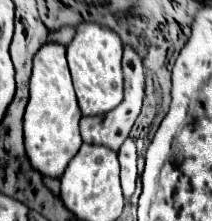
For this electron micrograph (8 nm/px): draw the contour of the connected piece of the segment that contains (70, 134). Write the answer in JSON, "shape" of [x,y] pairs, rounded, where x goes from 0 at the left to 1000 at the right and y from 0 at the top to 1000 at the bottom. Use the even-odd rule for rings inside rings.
{"shape":[[[226,186],[160,249],[160,303],[142,348],[142,448],[113,511],[113,638],[123,692],[160,765],[198,792],[283,801],[321,729],[368,692],[387,629],[368,602],[368,548],[387,511],[358,466],[358,430],[330,367],[330,321],[311,285],[311,213]]]}

